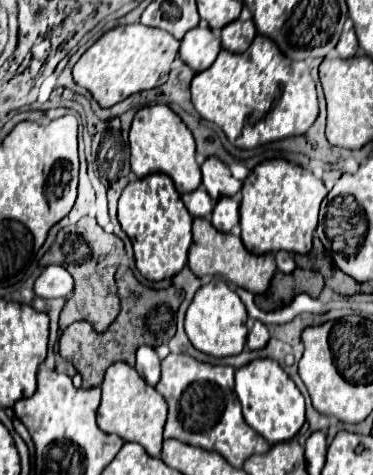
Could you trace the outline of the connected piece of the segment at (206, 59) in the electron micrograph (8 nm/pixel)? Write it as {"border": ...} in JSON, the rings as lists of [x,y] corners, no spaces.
{"border":[[[197,26],[189,30],[179,46],[179,58],[191,66],[193,72],[203,72],[207,70],[217,54],[221,52],[221,40],[219,36],[207,28],[207,26]]]}

